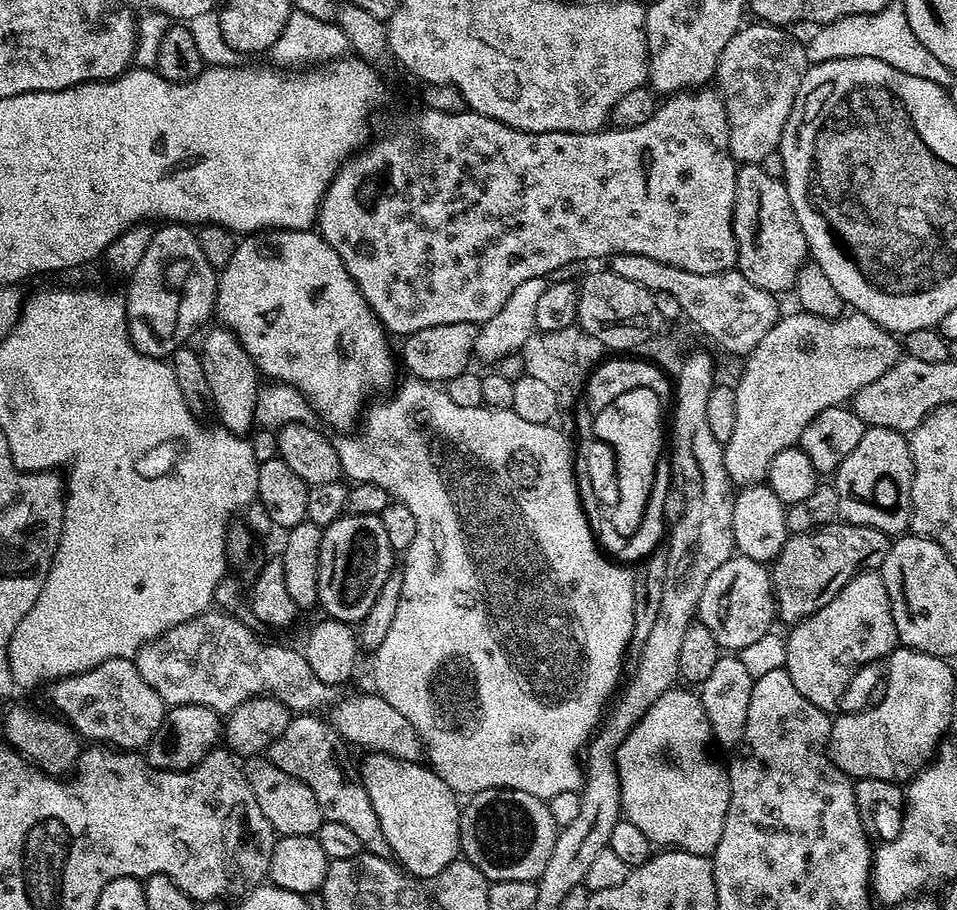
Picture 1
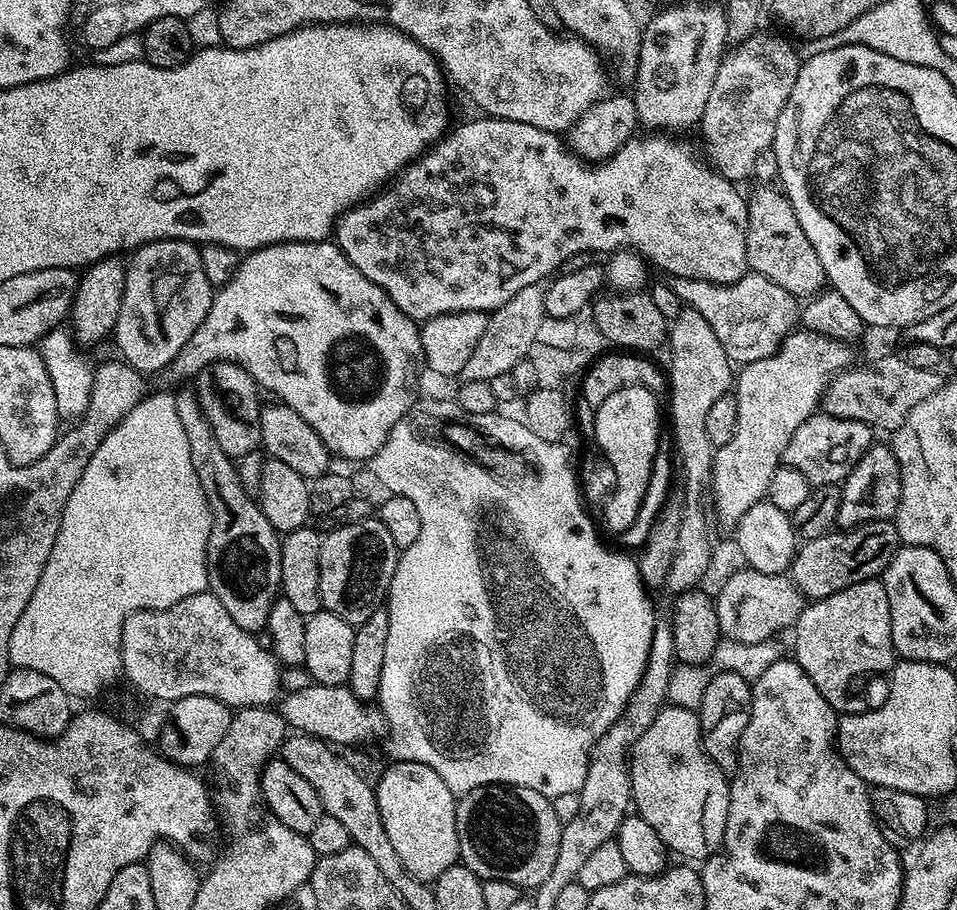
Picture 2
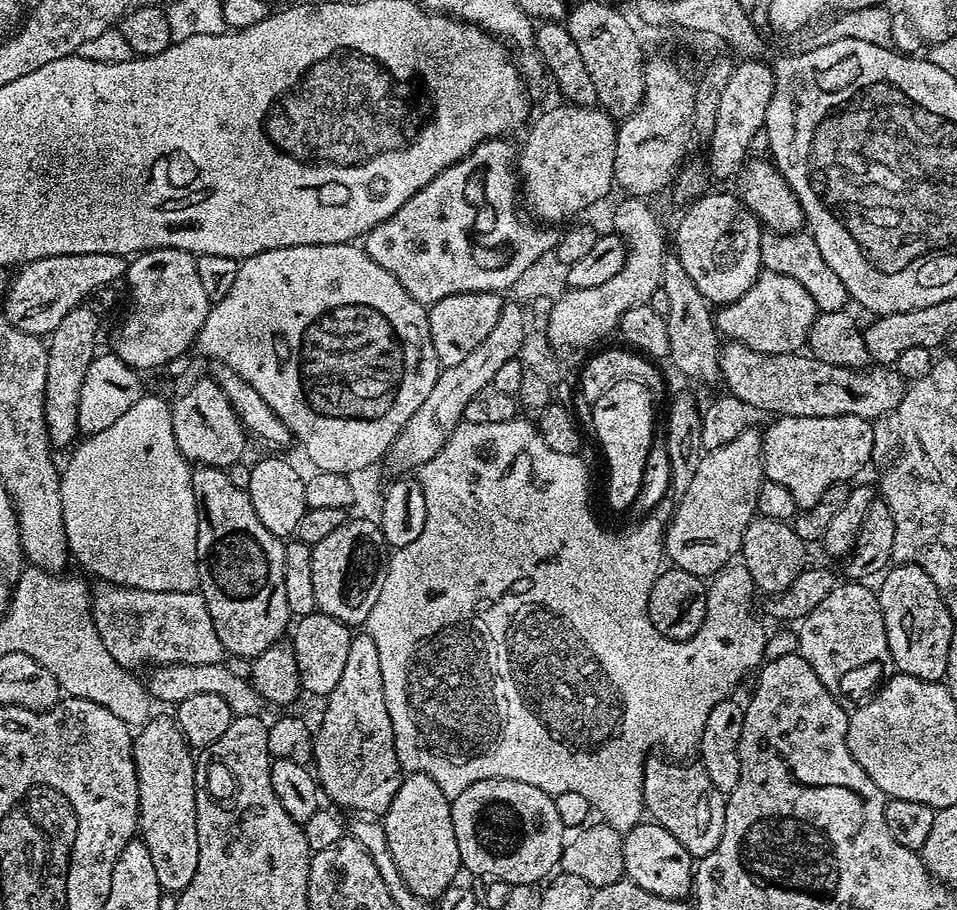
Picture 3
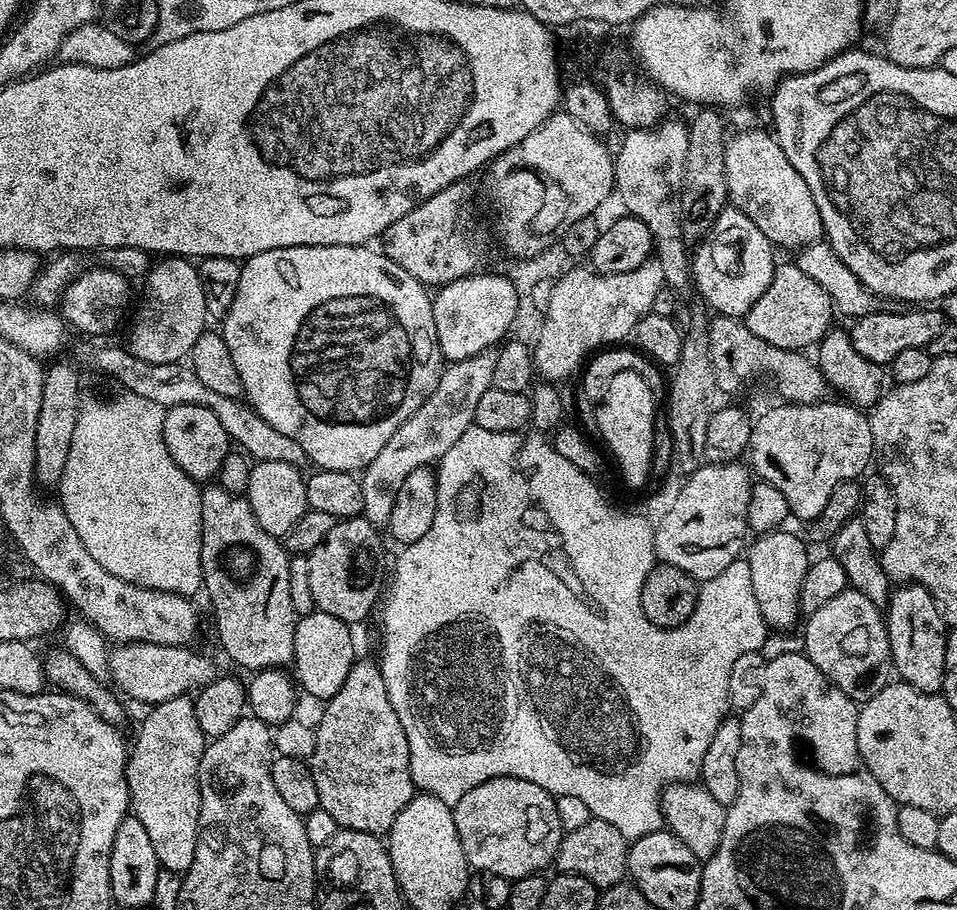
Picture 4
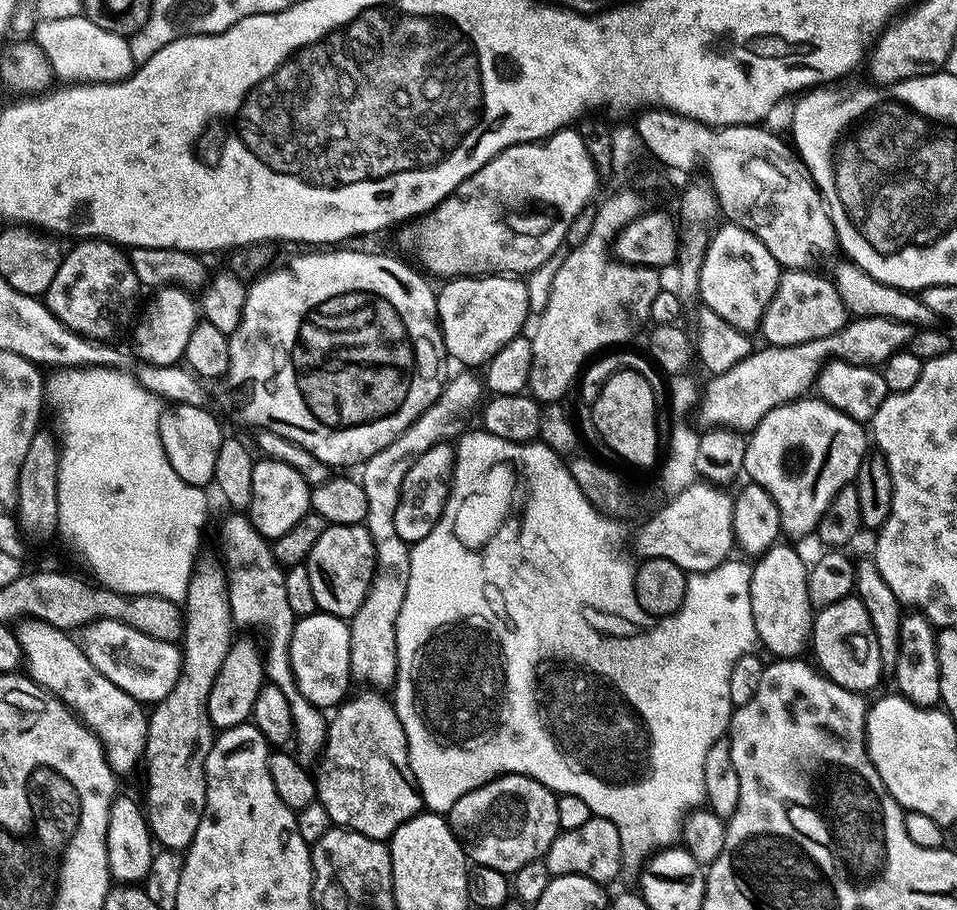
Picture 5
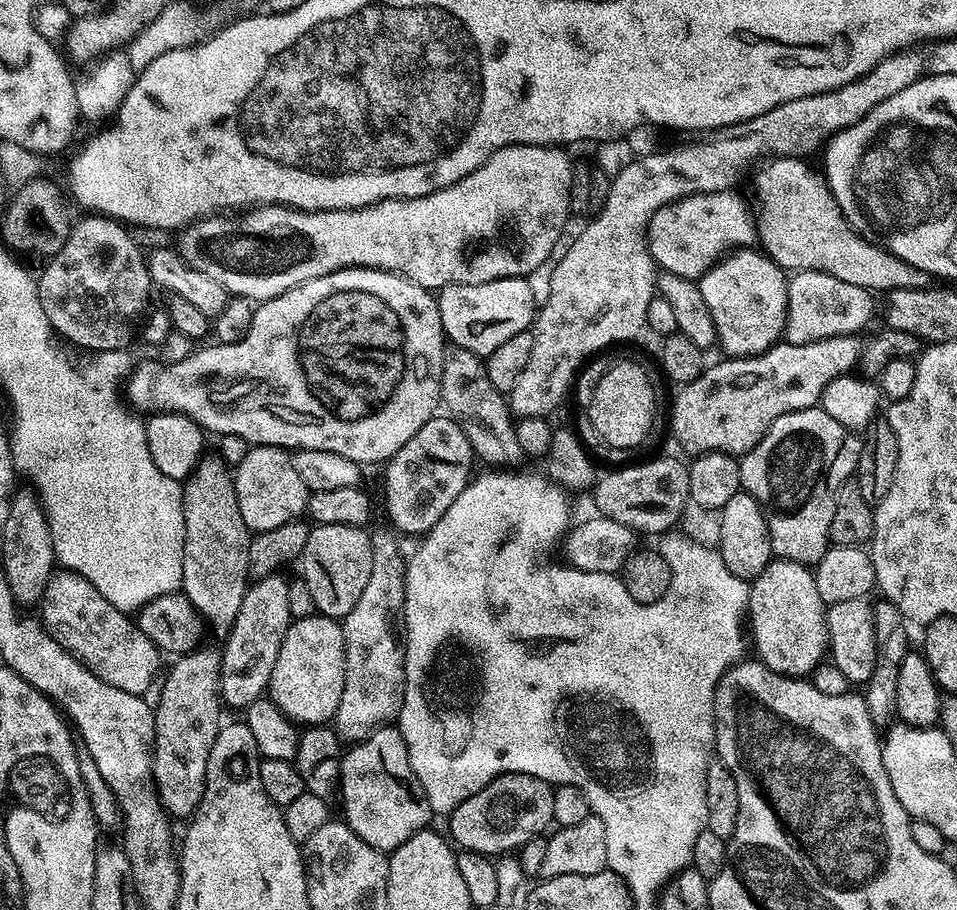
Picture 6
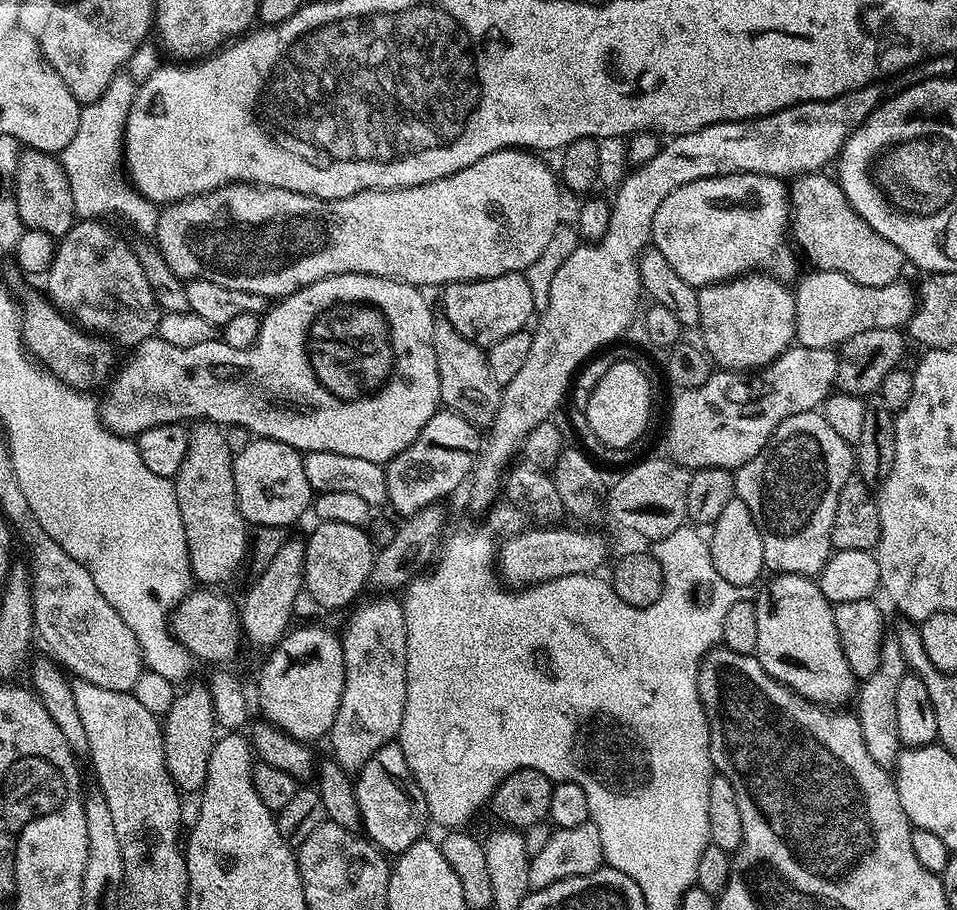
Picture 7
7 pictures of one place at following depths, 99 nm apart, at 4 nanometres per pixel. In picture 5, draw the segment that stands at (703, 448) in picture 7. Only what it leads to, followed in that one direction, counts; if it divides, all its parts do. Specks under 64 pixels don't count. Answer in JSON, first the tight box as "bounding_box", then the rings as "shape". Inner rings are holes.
{"bounding_box":[698,316,914,434],"shape":[[[861,316],[849,319],[840,331],[814,342],[802,342],[798,346],[757,347],[742,362],[730,366],[730,370],[715,373],[708,385],[699,393],[698,411],[704,426],[729,428],[741,434],[758,426],[770,410],[799,400],[813,387],[818,374],[829,360],[845,360],[851,364],[881,366],[894,353],[901,351],[912,337],[914,328],[897,320],[881,316]]]}

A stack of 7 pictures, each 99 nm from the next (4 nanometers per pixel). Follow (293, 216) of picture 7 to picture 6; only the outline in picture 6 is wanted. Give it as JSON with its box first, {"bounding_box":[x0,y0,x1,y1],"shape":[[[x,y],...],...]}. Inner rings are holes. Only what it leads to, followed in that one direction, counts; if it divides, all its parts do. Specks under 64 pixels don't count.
{"bounding_box":[178,144,574,302],"shape":[[[512,144],[494,153],[478,170],[466,174],[458,182],[438,190],[434,194],[426,194],[409,200],[379,200],[370,208],[354,208],[346,211],[334,212],[299,212],[296,208],[286,208],[282,204],[267,204],[258,206],[245,214],[238,214],[235,219],[226,214],[217,214],[189,225],[179,233],[180,244],[178,251],[184,260],[190,262],[198,270],[210,274],[217,282],[222,282],[224,289],[234,296],[245,296],[253,302],[263,302],[282,294],[286,290],[296,288],[299,284],[305,284],[308,280],[322,278],[331,272],[337,272],[343,268],[381,268],[384,272],[394,272],[397,276],[404,276],[410,282],[429,290],[439,290],[451,284],[462,286],[474,286],[482,282],[494,282],[502,278],[518,276],[527,278],[542,262],[550,258],[554,244],[560,236],[565,235],[564,228],[570,221],[569,206],[571,200],[571,186],[574,179],[572,172],[572,160],[567,156],[565,149],[560,146],[546,144]]]}

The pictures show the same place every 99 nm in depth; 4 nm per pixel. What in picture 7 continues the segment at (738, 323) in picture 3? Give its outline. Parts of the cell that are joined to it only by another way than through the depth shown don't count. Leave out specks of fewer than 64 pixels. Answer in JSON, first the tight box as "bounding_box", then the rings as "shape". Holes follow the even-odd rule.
{"bounding_box":[794,270,917,348],"shape":[[[812,270],[809,273],[809,276],[804,281],[801,279],[794,288],[796,298],[795,343],[802,348],[832,348],[854,338],[854,334],[862,334],[862,330],[900,328],[907,325],[912,311],[916,308],[917,293],[910,285],[904,284],[905,282],[882,286],[864,286],[837,272]]]}

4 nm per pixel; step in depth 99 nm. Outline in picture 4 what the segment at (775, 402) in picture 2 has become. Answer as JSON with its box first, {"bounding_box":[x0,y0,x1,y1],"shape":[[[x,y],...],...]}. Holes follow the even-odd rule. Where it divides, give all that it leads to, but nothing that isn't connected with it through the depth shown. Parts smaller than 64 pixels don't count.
{"bounding_box":[654,462,754,582],"shape":[[[704,462],[683,481],[675,505],[654,528],[654,556],[657,561],[678,566],[678,570],[686,570],[686,574],[703,582],[713,580],[726,570],[726,566],[730,566],[730,562],[741,559],[744,535],[750,532],[746,506],[754,483],[749,469],[742,465],[740,462]]]}

